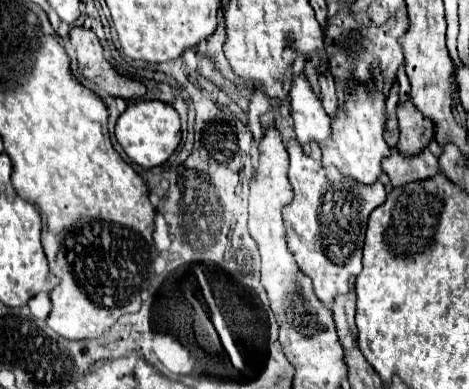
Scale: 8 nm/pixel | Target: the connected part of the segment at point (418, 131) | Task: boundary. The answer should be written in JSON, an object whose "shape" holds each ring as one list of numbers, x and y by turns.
{"shape":[[408,100,398,106,398,124,400,124,400,142,396,150,404,156,422,154,430,140,434,138,434,124,424,118]]}

